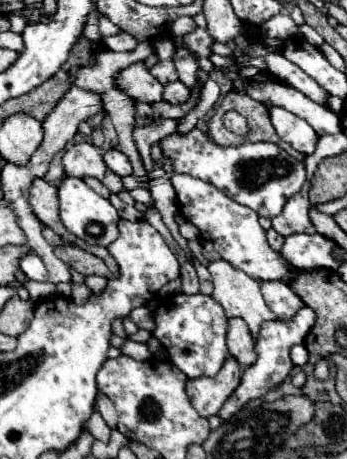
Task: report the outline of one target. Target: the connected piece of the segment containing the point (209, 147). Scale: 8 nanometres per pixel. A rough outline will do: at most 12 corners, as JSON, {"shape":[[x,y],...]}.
{"shape":[[201,129],[159,141],[173,173],[203,179],[261,217],[279,215],[305,165]]}

